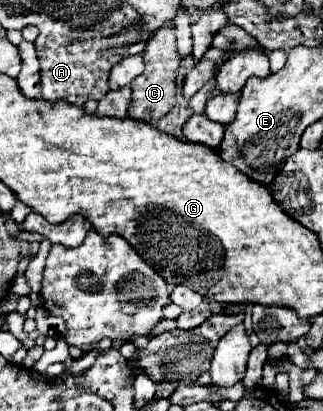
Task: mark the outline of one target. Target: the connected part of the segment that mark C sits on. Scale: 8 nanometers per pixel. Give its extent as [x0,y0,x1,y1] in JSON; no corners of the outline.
[129,26,181,122]

